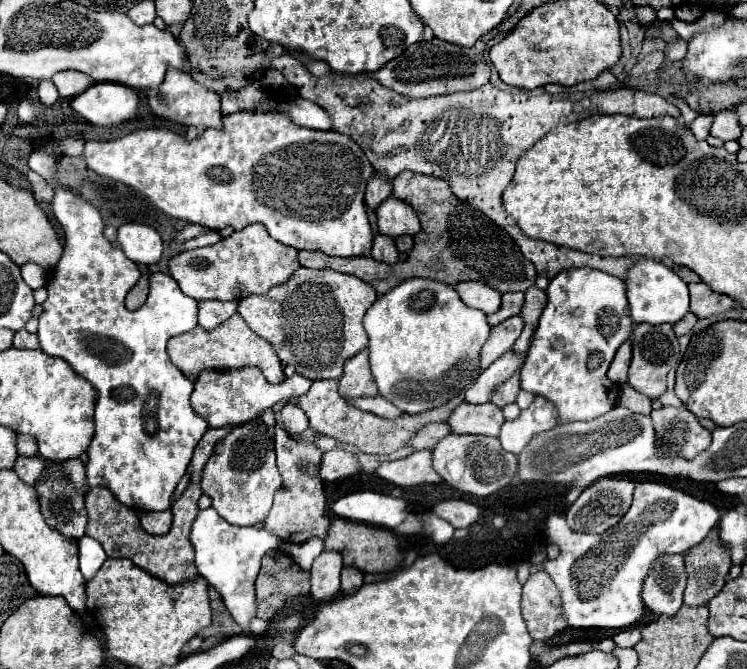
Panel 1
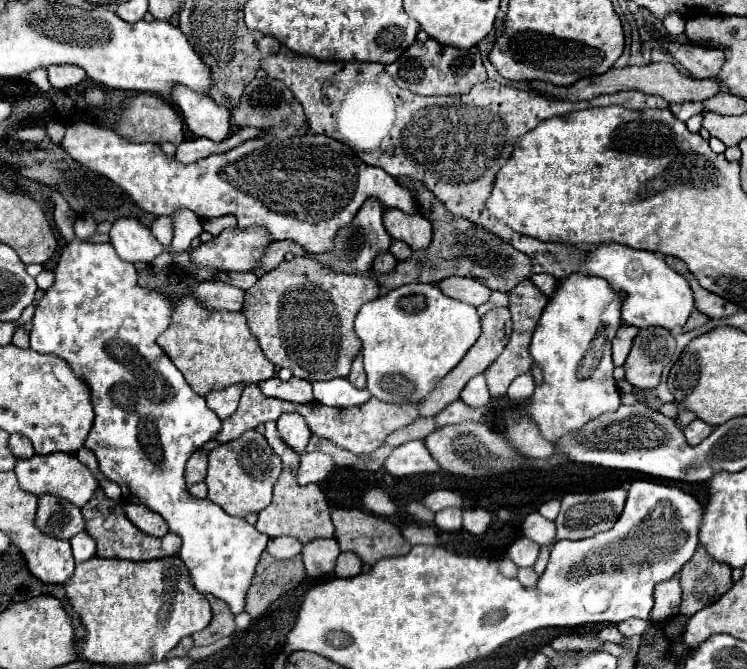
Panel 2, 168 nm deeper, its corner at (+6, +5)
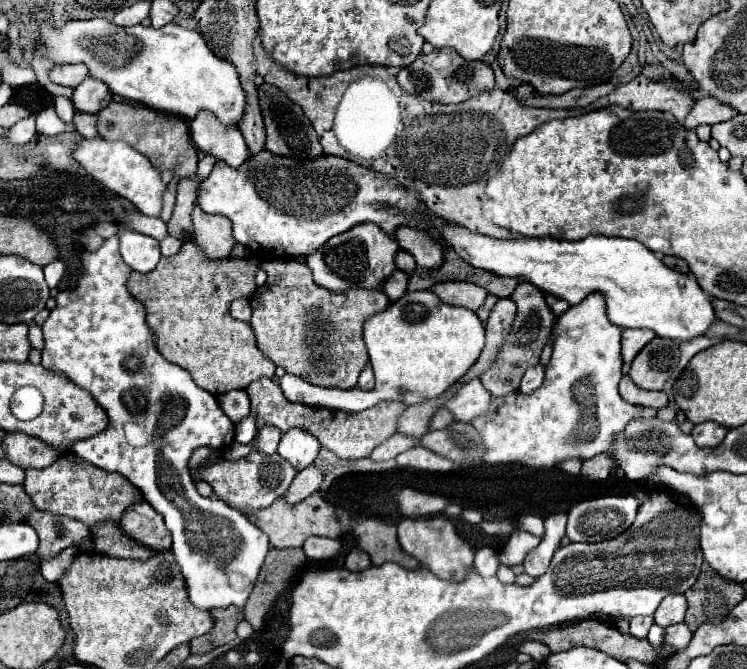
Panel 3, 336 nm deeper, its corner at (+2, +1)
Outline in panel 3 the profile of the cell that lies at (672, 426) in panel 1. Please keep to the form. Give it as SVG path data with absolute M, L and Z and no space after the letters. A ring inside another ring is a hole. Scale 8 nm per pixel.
M706 421L706 423L694 425L690 435L694 437L698 447L718 447L724 441L726 433L728 433L728 427L722 427L714 421Z

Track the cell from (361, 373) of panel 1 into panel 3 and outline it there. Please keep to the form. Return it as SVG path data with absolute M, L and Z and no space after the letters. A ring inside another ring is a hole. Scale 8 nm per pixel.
M368 365L368 367L366 367L362 373L360 373L358 387L360 387L360 389L364 389L364 391L374 389L374 371L372 371L372 367L370 367L370 365Z

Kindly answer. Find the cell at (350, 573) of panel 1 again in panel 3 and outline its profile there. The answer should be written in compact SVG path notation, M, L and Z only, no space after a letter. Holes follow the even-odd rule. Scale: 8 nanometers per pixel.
M352 549L352 551L346 555L344 565L346 565L346 569L350 569L350 571L364 571L364 569L368 569L368 567L372 565L372 561L370 561L370 555L368 555L366 551L362 551L362 549Z

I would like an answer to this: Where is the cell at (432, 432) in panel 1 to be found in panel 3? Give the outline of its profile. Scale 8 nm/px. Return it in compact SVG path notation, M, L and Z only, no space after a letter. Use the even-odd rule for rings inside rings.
M394 433L390 439L386 439L384 443L380 443L380 445L370 453L370 459L372 459L372 461L388 461L388 459L394 459L396 455L400 455L402 451L412 449L414 445L418 445L418 439L412 439L412 437Z

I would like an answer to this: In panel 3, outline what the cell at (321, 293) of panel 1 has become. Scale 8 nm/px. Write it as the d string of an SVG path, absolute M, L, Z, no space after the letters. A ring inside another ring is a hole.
M274 259L264 261L260 265L268 273L268 281L258 287L252 297L252 319L250 325L254 329L258 349L286 373L298 375L312 385L318 387L336 387L336 389L352 389L358 385L360 371L368 365L368 351L362 339L362 327L368 317L380 313L388 307L388 297L380 289L350 289L346 293L332 293L324 287L318 287L312 279L312 273L306 263L298 263L296 259Z

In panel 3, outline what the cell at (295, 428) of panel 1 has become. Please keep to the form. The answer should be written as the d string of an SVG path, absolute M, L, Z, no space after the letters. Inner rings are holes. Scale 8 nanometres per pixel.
M292 429L292 431L284 433L280 439L280 445L278 445L278 453L296 471L302 471L308 465L312 465L318 451L320 451L320 443L302 429Z

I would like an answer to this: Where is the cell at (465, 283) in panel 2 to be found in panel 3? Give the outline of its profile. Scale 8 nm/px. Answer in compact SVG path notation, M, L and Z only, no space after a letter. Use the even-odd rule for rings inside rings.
M468 281L438 283L430 291L436 293L448 305L466 307L466 309L472 309L472 311L476 311L488 295L488 291L484 291L482 287L476 287L474 283L468 283Z

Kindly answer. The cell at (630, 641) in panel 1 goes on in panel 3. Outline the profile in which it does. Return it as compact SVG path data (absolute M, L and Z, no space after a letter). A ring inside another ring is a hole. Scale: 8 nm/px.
M632 617L630 619L630 633L638 639L644 639L648 635L648 629L652 627L654 617Z

